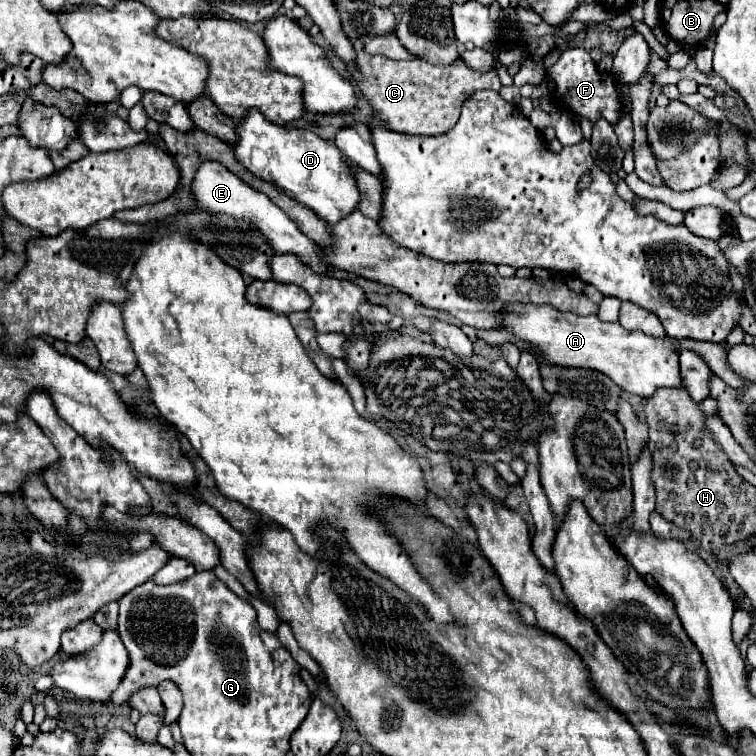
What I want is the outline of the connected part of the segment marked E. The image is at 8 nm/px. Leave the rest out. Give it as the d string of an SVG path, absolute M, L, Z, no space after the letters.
M203 160L193 176L191 194L195 196L197 204L203 210L207 210L209 214L213 214L213 216L225 214L225 216L231 216L235 222L243 222L243 224L255 228L271 244L275 254L293 252L305 264L309 264L315 272L323 274L327 270L327 266L323 266L323 262L315 262L313 240L309 240L305 234L301 234L299 228L295 226L295 222L291 222L291 218L279 206L275 206L265 194L253 190L247 182L243 182L239 176L235 176L231 170L227 170L223 164L215 162L215 160Z

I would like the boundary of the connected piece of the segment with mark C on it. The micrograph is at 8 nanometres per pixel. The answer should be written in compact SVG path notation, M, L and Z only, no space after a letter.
M353 44L357 50L357 66L353 78L361 86L367 102L381 114L387 128L405 134L437 136L451 130L459 118L461 104L477 90L499 90L501 82L497 70L479 72L469 68L461 58L451 66L431 66L423 60L395 62L385 56L363 54L363 44Z

